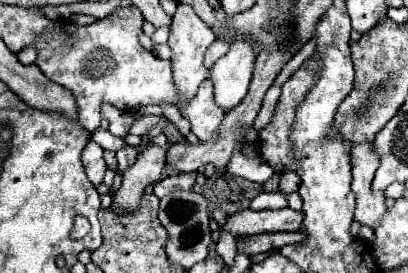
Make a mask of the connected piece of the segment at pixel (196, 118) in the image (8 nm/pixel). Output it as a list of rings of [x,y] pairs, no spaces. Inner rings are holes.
[[[205,79],[199,85],[197,95],[193,97],[193,101],[189,101],[189,107],[183,109],[183,117],[189,119],[191,131],[201,141],[213,137],[223,115],[225,113],[221,113],[221,109],[217,109],[217,105],[213,101],[213,85],[209,85],[209,79]]]

